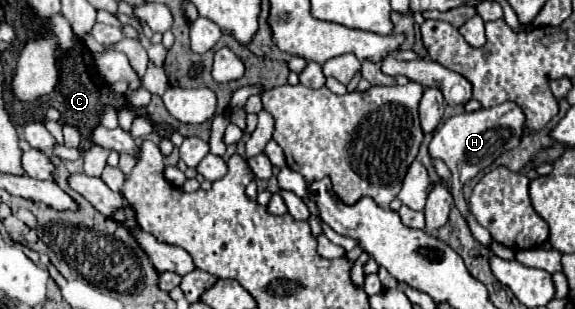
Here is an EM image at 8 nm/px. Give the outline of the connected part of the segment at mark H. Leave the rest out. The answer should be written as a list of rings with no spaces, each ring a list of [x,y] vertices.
[[[507,101],[507,103],[501,103],[501,105],[495,105],[495,107],[489,107],[489,109],[479,109],[479,111],[473,111],[473,113],[461,113],[461,115],[455,115],[455,117],[449,117],[435,133],[433,133],[433,139],[429,143],[429,155],[431,159],[441,159],[449,169],[451,169],[451,185],[453,185],[453,197],[455,197],[455,207],[461,211],[461,215],[465,215],[465,221],[473,233],[473,237],[483,243],[483,245],[489,245],[491,243],[491,235],[487,229],[483,229],[475,217],[469,213],[469,207],[467,207],[467,201],[461,197],[461,187],[465,181],[473,179],[475,175],[479,175],[481,171],[485,171],[489,165],[495,163],[495,159],[517,147],[519,141],[521,141],[521,129],[523,129],[523,121],[525,121],[525,115],[523,111]]]

